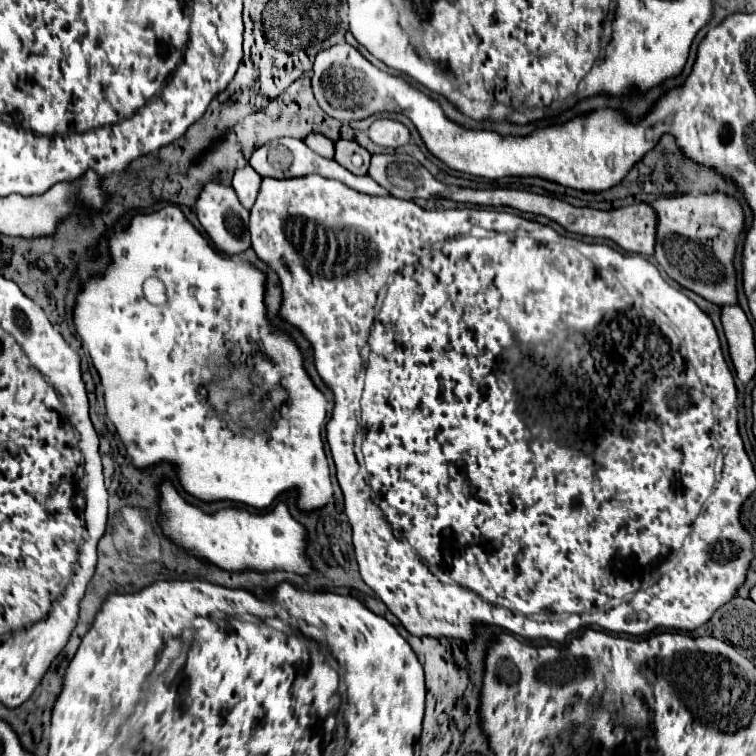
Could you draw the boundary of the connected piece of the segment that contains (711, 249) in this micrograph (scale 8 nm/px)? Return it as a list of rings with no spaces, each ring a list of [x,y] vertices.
[[[712,193],[660,197],[650,207],[656,211],[654,257],[666,275],[706,301],[720,307],[736,305],[736,271],[732,259],[736,237],[744,229],[740,203],[722,193]]]

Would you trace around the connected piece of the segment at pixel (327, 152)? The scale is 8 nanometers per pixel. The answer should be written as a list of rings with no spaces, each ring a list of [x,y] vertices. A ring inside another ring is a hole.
[[[310,133],[310,135],[304,139],[304,143],[306,143],[314,153],[318,153],[318,155],[322,155],[322,157],[326,157],[326,159],[332,159],[332,157],[334,157],[334,143],[332,143],[328,137],[320,135],[320,133]]]

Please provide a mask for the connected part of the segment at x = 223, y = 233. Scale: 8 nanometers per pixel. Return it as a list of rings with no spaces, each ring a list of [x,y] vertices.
[[[210,181],[202,187],[198,201],[196,201],[196,215],[200,225],[206,229],[214,245],[230,255],[242,253],[250,247],[250,233],[248,233],[248,211],[242,207],[240,199],[236,197],[236,191],[232,187],[220,185],[216,181]]]

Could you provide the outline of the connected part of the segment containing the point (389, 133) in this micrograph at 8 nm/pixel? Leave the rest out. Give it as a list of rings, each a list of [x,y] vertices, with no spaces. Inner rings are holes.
[[[376,119],[370,129],[368,129],[368,137],[382,147],[390,147],[390,149],[398,149],[402,143],[410,141],[410,131],[394,119]]]

